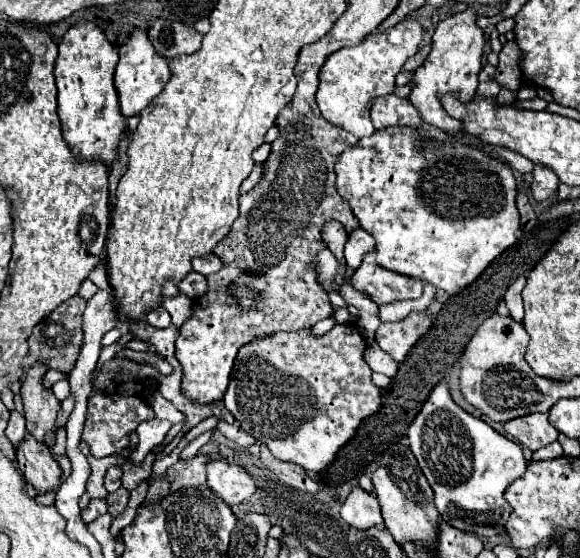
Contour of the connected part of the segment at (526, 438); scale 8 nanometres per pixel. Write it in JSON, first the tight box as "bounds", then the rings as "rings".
{"bounds":[502,414,558,452],"rings":[[[528,414],[524,418],[506,420],[502,426],[506,434],[510,434],[516,442],[530,448],[532,452],[548,446],[558,438],[558,430],[550,424],[548,414]]]}

